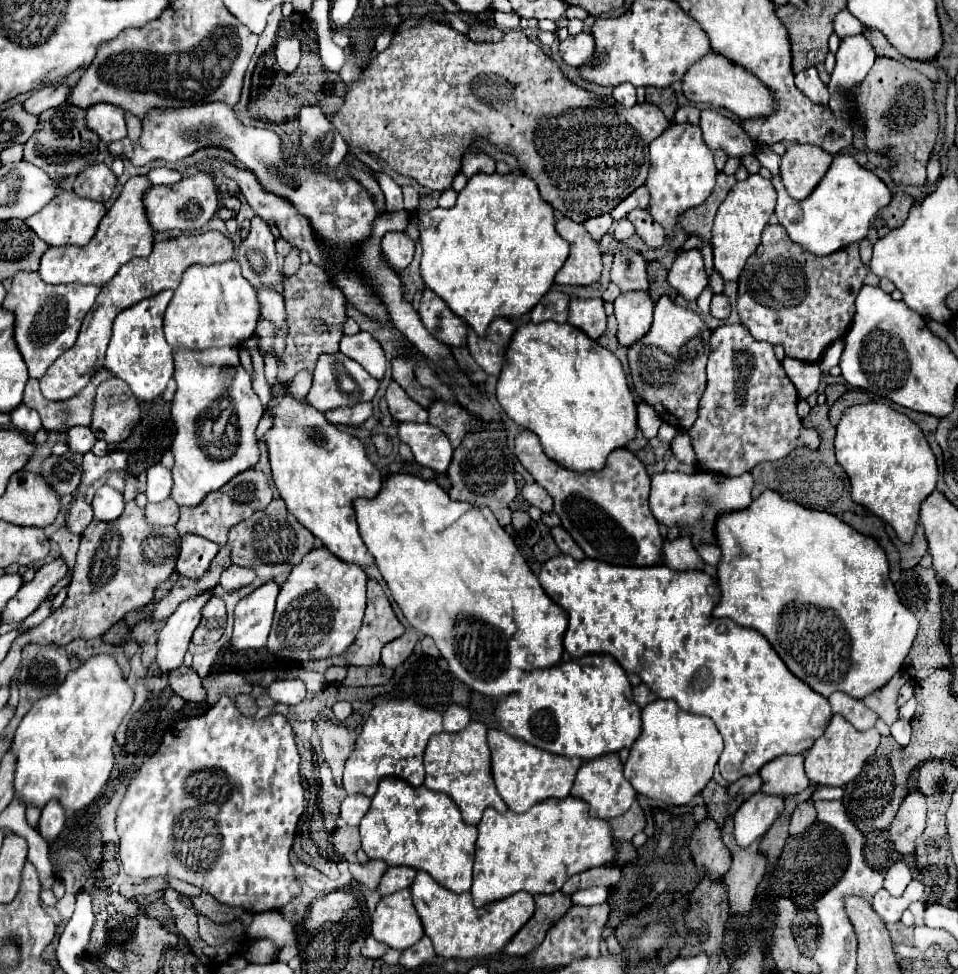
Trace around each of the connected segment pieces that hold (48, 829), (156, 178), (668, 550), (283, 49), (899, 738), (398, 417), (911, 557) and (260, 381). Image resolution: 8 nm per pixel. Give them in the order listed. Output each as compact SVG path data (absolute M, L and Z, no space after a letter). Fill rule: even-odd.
M52 800L52 802L44 808L44 812L42 812L42 816L40 816L38 832L40 832L40 836L42 836L48 844L52 844L52 842L56 842L56 838L58 838L60 832L64 830L64 822L66 822L66 816L64 816L62 806L60 806L56 800Z
M166 167L151 170L148 173L147 177L153 185L167 186L175 184L182 179L181 173Z
M682 534L676 540L664 540L662 546L662 564L666 564L672 570L702 570L704 562L698 558L694 546L692 546L692 536Z
M290 38L283 39L276 44L276 62L284 72L293 72L300 63L298 44L290 44Z
M896 720L892 726L892 736L894 740L900 744L900 746L906 746L910 742L910 722L904 722L904 720Z
M390 380L386 388L386 402L396 422L426 422L428 420L428 410L420 406L418 402L414 402L396 380Z
M920 524L916 526L916 534L914 534L914 540L912 540L912 542L904 544L904 542L900 542L896 536L892 538L892 542L894 542L894 546L896 546L898 552L900 552L900 566L902 566L902 568L912 568L912 566L916 566L916 564L920 562L920 558L922 558L922 556L926 554L926 550L928 550L928 544L926 544L926 538L924 538L924 530L922 530Z
M254 336L250 337L242 344L243 348L248 348L252 357L253 362L253 376L252 376L252 387L254 392L259 397L261 403L266 406L272 396L270 386L267 384L264 374L264 362L258 354L257 342Z

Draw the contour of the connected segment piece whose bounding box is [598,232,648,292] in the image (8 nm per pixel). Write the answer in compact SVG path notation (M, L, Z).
M612 232L600 238L600 250L610 252L614 256L610 280L622 290L648 290L648 276L646 276L646 260L644 256L634 250L632 246L622 246L620 240Z

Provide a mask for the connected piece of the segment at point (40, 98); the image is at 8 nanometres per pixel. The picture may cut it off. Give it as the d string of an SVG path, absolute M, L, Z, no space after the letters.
M54 84L54 86L44 86L42 90L34 92L22 106L28 114L40 116L42 112L46 112L50 108L58 108L66 98L68 98L68 88Z

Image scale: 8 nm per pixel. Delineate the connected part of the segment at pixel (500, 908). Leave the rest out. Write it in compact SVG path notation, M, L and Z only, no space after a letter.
M418 872L410 890L424 924L424 934L432 940L436 954L444 958L480 958L496 954L534 914L534 898L528 892L516 892L500 902L474 908L470 892L454 894L436 884L428 872Z

